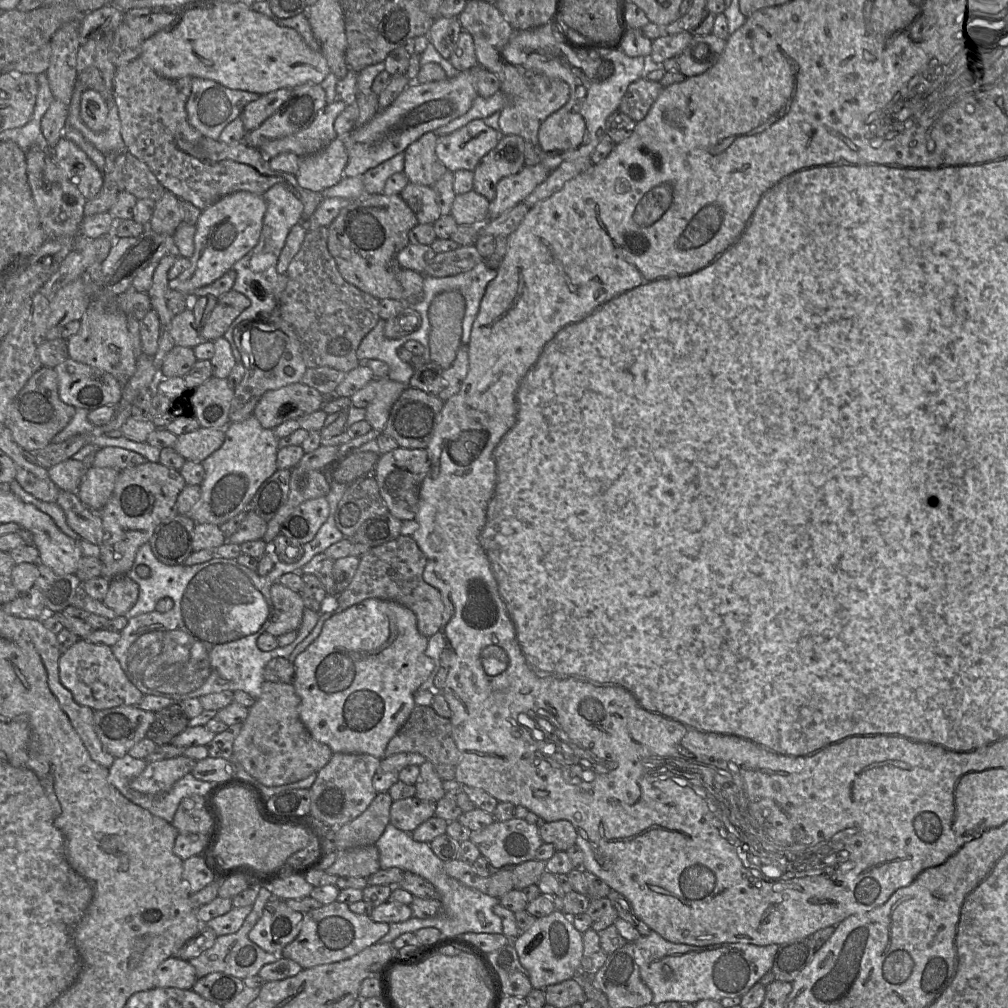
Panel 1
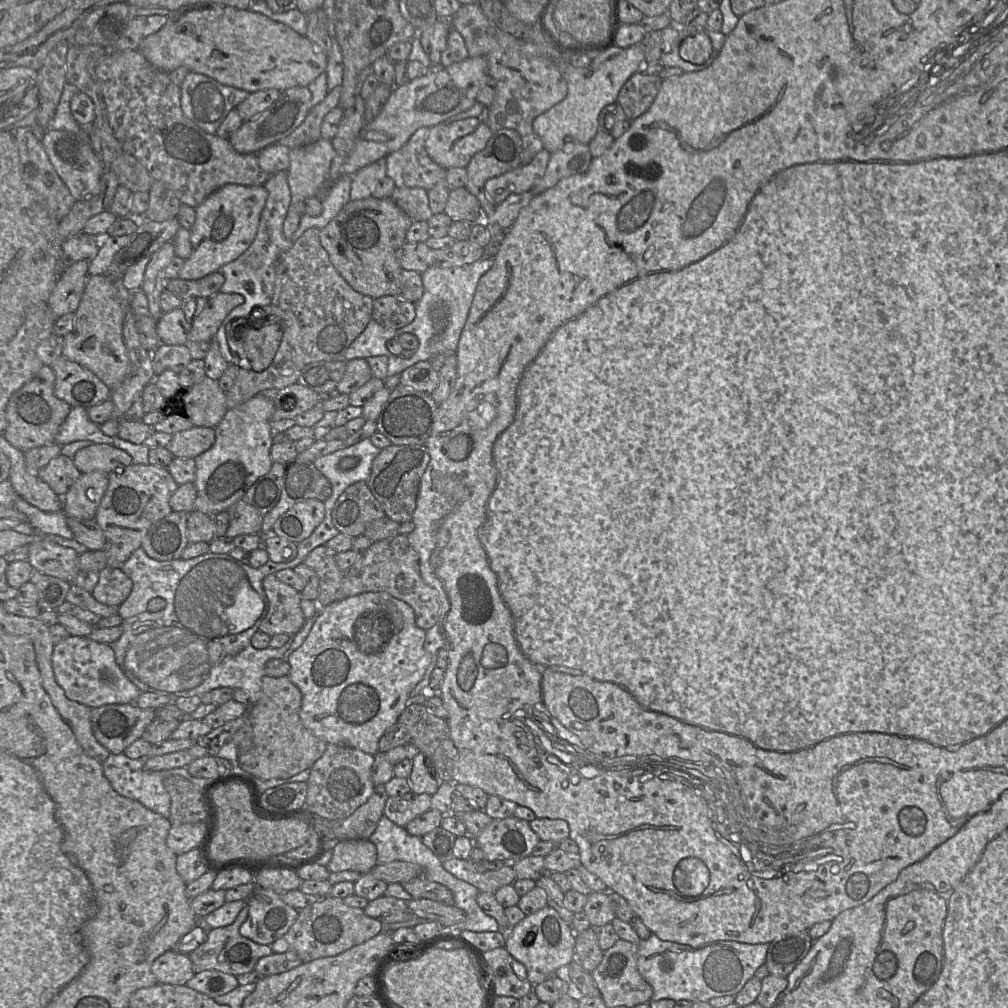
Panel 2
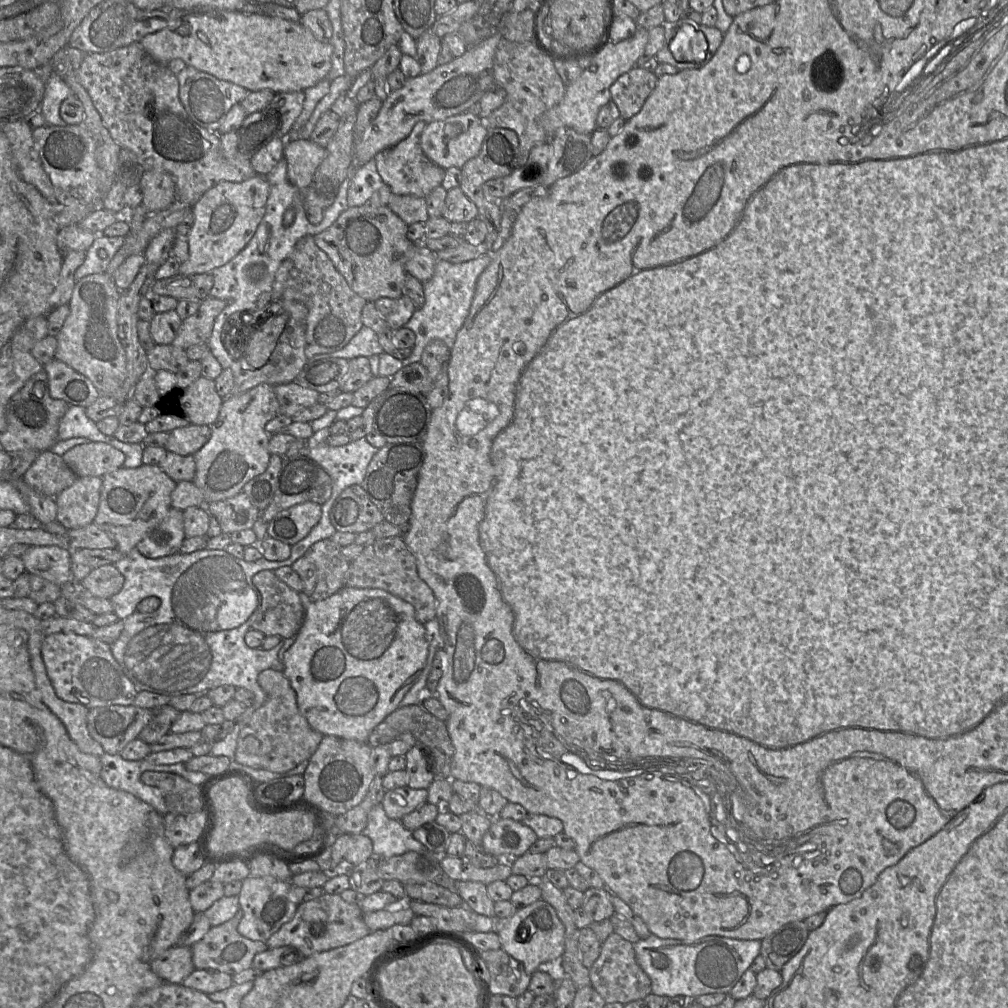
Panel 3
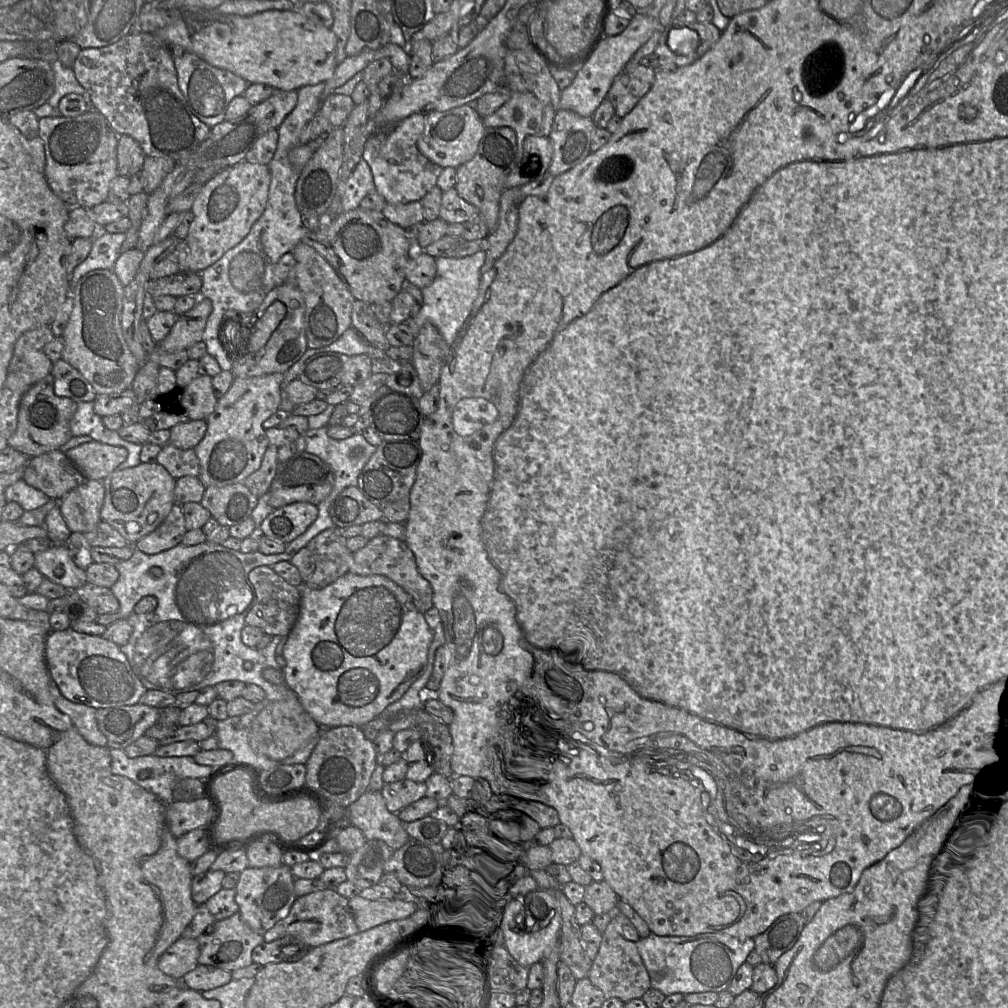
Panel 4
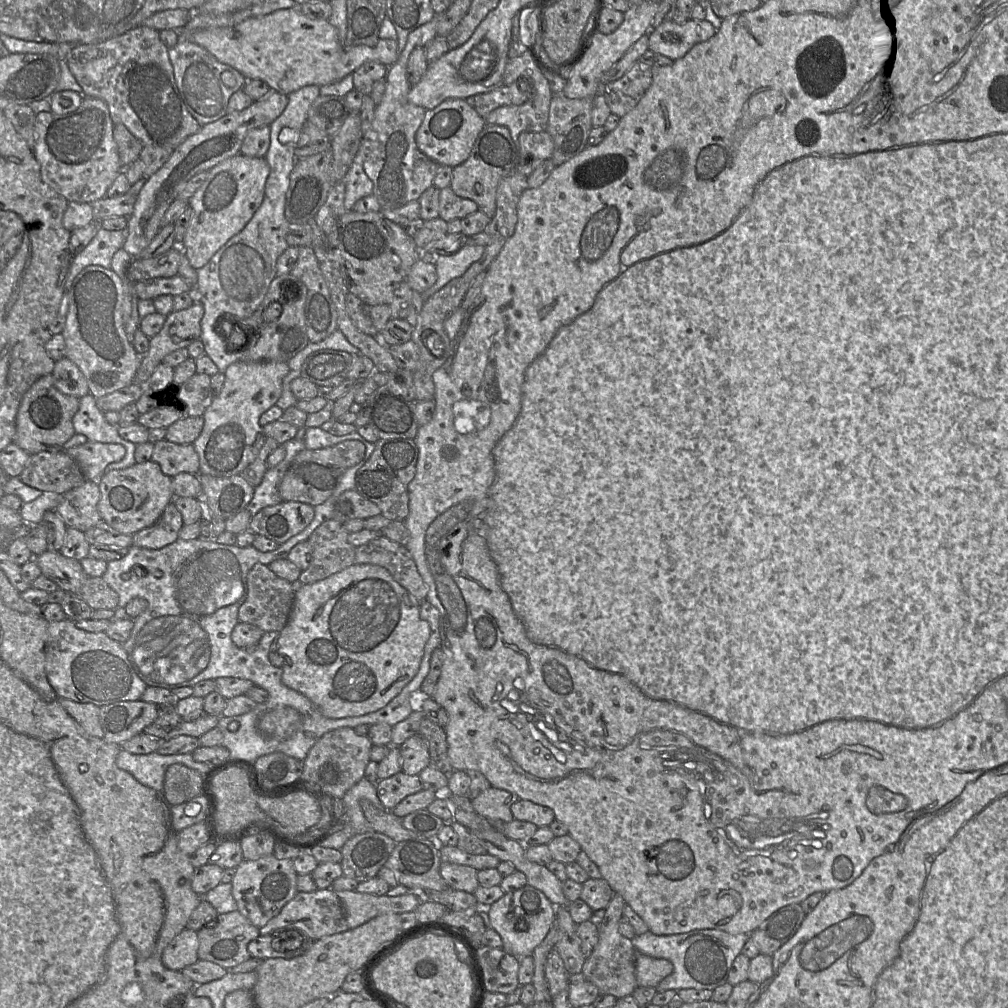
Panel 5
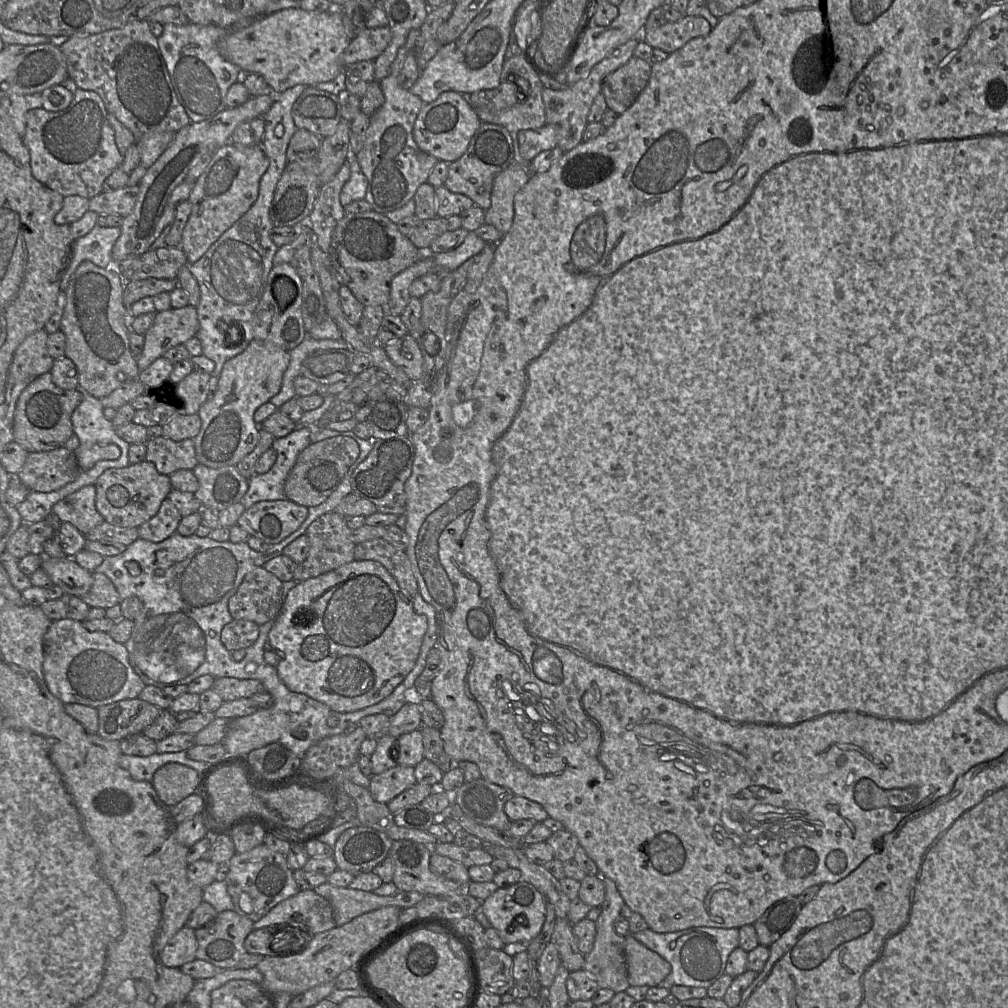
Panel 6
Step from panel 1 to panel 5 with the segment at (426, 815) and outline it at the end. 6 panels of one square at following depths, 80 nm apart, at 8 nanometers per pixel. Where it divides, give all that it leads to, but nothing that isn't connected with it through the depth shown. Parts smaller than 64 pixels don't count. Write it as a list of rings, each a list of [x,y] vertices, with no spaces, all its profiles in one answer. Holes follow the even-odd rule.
[[[403,771],[376,783],[378,797],[387,810],[392,810],[405,797],[422,789],[419,775],[408,775]]]

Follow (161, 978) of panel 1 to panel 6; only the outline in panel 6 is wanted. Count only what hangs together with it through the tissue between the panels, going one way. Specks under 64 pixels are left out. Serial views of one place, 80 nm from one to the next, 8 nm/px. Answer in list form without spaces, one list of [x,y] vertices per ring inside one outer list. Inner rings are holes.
[[[185,925],[161,950],[159,959],[167,967],[180,968],[185,963],[196,959],[197,947],[195,930]]]

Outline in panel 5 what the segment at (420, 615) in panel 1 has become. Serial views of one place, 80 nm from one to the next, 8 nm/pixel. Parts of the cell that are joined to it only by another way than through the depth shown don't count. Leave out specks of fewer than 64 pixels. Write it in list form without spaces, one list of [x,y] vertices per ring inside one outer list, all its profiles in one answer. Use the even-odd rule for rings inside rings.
[[[384,535],[355,549],[354,564],[373,564],[385,568],[417,601],[427,601],[428,588],[420,576],[410,551]]]

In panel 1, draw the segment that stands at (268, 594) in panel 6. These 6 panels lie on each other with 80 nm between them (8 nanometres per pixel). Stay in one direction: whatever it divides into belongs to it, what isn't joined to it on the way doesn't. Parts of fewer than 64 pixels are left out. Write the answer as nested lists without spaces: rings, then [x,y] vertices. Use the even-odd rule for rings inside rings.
[[[274,583],[270,588],[270,593],[273,609],[266,632],[279,637],[288,632],[297,631],[305,609],[301,593],[280,583]]]

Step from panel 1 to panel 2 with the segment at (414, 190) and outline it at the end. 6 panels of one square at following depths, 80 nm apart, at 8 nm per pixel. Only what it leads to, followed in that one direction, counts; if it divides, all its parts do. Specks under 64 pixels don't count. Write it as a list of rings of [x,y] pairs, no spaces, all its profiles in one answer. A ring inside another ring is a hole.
[[[396,187],[391,198],[413,222],[427,222],[433,216],[423,188]]]

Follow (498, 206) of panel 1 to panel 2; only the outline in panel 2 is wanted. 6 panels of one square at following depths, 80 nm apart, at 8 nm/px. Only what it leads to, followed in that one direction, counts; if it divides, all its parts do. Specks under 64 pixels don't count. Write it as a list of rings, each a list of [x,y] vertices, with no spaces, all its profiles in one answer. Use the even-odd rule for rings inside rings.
[[[540,150],[527,165],[490,178],[485,183],[485,190],[490,200],[498,205],[511,194],[521,194],[532,189],[533,185],[543,177],[551,153]]]

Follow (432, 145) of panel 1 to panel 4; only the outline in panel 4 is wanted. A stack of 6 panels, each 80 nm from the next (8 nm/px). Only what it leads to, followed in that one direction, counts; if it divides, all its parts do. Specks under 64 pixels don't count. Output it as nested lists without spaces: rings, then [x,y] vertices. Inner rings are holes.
[[[412,114],[387,133],[371,133],[365,142],[362,159],[370,166],[375,190],[386,203],[420,201],[437,183],[443,168],[431,162],[417,148],[424,126],[425,115]]]

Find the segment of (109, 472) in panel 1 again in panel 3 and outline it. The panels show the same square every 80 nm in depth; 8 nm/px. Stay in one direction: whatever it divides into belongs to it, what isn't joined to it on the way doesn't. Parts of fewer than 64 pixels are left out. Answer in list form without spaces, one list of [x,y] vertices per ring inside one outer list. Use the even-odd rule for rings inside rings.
[[[78,477],[56,497],[57,521],[67,530],[94,522],[101,498],[101,477]]]

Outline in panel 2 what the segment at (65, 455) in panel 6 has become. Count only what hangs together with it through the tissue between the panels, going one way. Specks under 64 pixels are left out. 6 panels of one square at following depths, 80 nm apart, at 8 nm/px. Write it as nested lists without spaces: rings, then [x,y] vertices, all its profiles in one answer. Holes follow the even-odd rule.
[[[60,454],[36,473],[50,488],[62,497],[73,483],[82,475],[73,460]]]

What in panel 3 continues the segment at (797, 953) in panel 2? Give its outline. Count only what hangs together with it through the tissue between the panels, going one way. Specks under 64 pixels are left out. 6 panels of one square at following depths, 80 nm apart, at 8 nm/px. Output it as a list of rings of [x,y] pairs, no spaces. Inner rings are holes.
[[[804,921],[791,922],[761,940],[760,954],[770,969],[781,972],[785,964],[804,946],[810,931]]]

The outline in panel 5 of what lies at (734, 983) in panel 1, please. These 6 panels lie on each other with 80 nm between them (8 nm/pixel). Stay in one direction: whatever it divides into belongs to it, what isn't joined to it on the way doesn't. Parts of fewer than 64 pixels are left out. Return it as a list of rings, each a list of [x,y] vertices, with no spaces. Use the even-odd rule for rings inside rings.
[[[696,929],[687,933],[656,935],[651,931],[631,939],[637,952],[654,958],[667,959],[673,964],[673,971],[657,986],[657,991],[687,988],[714,990],[728,980],[734,959],[742,953],[749,934],[731,934],[718,929]]]

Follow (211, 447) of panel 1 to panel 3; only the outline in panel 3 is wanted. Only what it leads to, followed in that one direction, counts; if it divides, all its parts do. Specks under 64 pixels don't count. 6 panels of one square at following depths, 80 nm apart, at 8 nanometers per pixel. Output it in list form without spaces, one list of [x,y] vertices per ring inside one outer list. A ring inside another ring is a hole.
[[[190,423],[169,432],[165,449],[182,456],[194,455],[211,437],[211,426]]]

